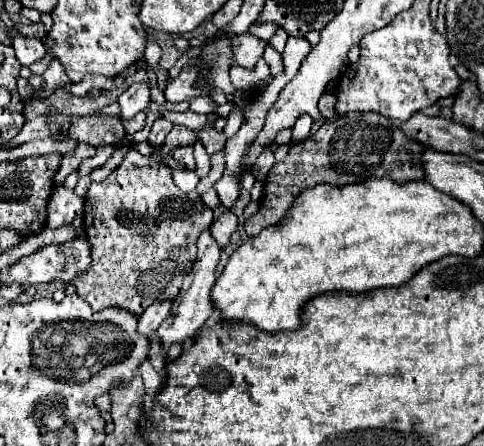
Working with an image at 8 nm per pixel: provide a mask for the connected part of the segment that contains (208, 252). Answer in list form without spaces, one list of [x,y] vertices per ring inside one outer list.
[[[209,231],[201,233],[201,237],[197,241],[197,249],[199,249],[197,251],[197,261],[195,261],[191,273],[185,277],[185,281],[181,285],[181,291],[175,299],[175,309],[173,309],[171,317],[167,317],[167,321],[163,321],[163,325],[159,325],[159,329],[157,329],[157,335],[161,339],[161,347],[165,351],[169,351],[171,345],[175,345],[175,343],[179,343],[179,345],[189,343],[195,337],[195,333],[199,331],[199,327],[203,327],[207,317],[213,313],[209,293],[211,293],[211,287],[215,285],[215,269],[217,269],[217,263],[219,263],[221,249],[219,249],[219,245],[215,245],[211,241]]]

